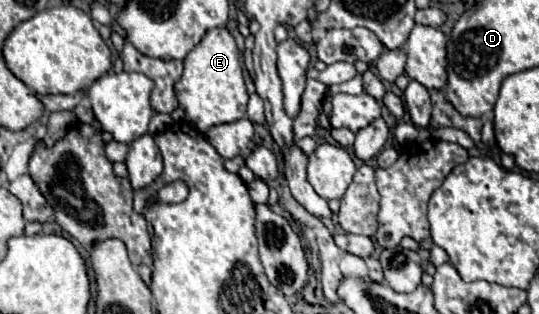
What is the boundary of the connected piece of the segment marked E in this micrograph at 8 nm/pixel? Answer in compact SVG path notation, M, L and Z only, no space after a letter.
M212 28L200 40L200 44L184 58L184 74L176 84L178 102L184 106L186 122L190 122L198 132L208 132L210 126L234 122L246 116L248 92L244 84L244 66L240 60L240 50L228 28Z

